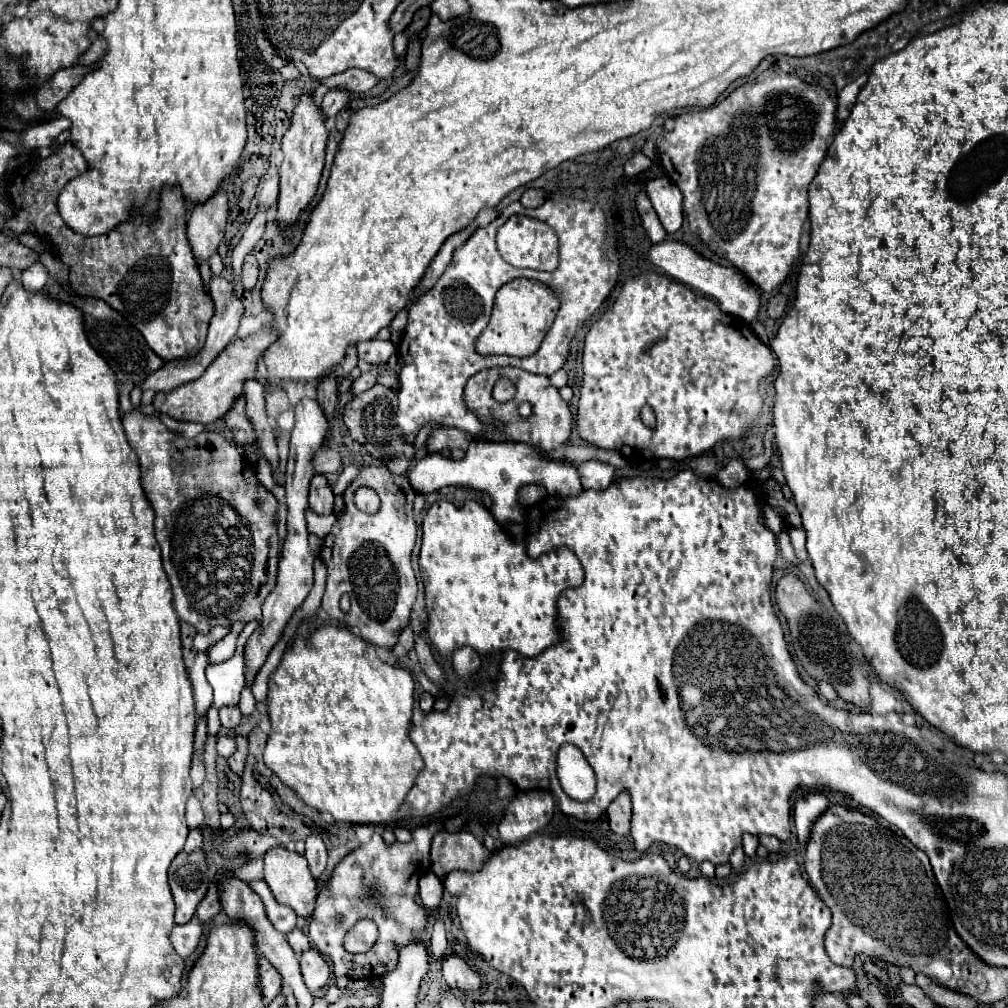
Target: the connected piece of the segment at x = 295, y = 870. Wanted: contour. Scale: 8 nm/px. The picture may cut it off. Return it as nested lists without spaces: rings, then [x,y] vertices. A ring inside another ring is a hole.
[[[272,847],[264,855],[264,879],[278,903],[288,905],[300,917],[312,915],[318,889],[304,855],[286,847]]]

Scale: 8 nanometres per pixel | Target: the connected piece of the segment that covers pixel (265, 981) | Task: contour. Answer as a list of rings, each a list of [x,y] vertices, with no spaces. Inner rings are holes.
[[[264,957],[258,959],[258,979],[260,979],[260,991],[262,991],[264,999],[272,1001],[274,995],[280,993],[282,977],[280,977],[280,973]]]

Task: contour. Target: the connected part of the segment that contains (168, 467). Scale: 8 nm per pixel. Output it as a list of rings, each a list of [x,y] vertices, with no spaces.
[[[134,407],[130,413],[122,413],[122,425],[124,425],[124,431],[126,431],[126,437],[128,437],[128,443],[132,445],[132,449],[138,453],[138,459],[140,459],[140,469],[142,469],[142,489],[154,509],[154,531],[156,531],[156,541],[162,549],[162,563],[164,563],[164,571],[170,579],[170,585],[172,585],[172,593],[174,593],[174,611],[178,613],[178,617],[186,623],[190,623],[196,631],[210,631],[212,627],[216,625],[232,625],[232,621],[252,621],[252,619],[262,619],[262,611],[260,611],[260,605],[264,603],[266,595],[272,591],[274,583],[276,583],[276,571],[278,571],[278,535],[276,535],[276,521],[278,521],[278,515],[276,515],[276,499],[274,495],[256,479],[256,473],[254,473],[254,467],[242,457],[240,453],[240,447],[220,435],[220,433],[200,433],[198,437],[194,439],[188,439],[188,437],[180,437],[172,431],[168,431],[158,417],[154,415],[144,415],[140,411],[140,407]]]

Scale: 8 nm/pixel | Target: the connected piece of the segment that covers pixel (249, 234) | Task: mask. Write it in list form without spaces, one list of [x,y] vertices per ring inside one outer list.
[[[258,211],[254,215],[254,219],[250,221],[250,225],[246,227],[244,235],[242,235],[242,241],[234,247],[232,251],[232,269],[234,273],[240,273],[240,267],[242,267],[242,261],[244,257],[254,249],[254,245],[260,241],[260,237],[264,235],[264,229],[266,229],[266,211]]]

